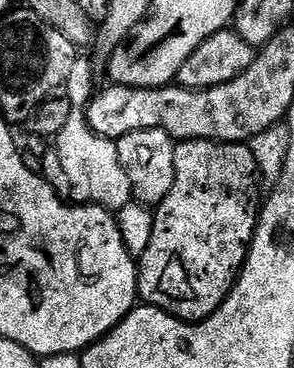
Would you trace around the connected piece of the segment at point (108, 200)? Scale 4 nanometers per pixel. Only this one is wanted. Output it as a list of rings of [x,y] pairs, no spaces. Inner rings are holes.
[[[72,99],[70,121],[58,133],[54,140],[54,149],[66,169],[70,180],[70,199],[73,204],[89,207],[104,207],[107,211],[118,212],[127,203],[133,202],[130,177],[126,177],[126,169],[122,169],[122,161],[118,161],[118,149],[113,140],[94,133],[88,124],[89,100]]]

